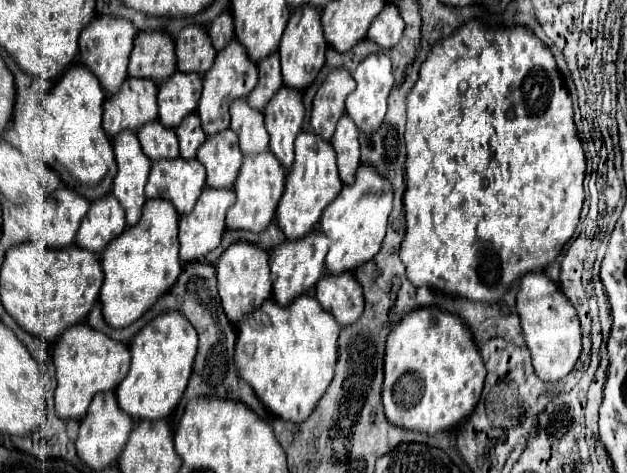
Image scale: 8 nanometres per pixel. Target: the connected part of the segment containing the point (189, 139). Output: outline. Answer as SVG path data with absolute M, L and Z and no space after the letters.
M193 113L191 117L187 117L187 121L183 121L183 125L179 125L179 129L175 129L177 137L179 137L179 149L181 149L181 157L185 159L195 159L197 149L203 145L203 141L207 139L205 131L201 129L199 117Z

